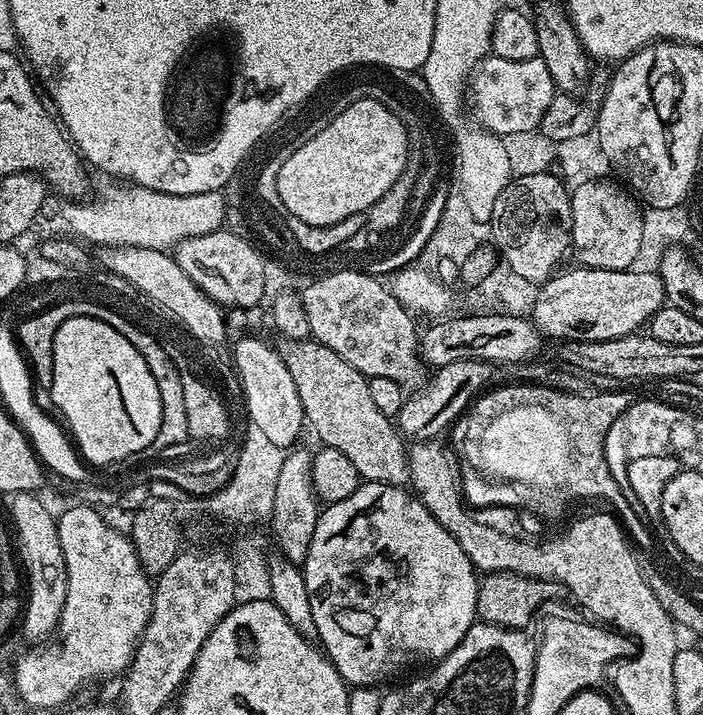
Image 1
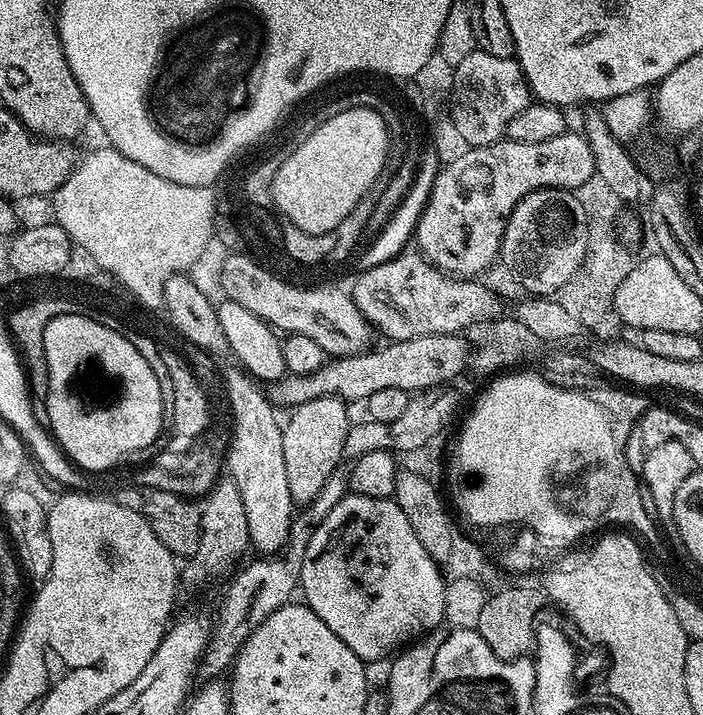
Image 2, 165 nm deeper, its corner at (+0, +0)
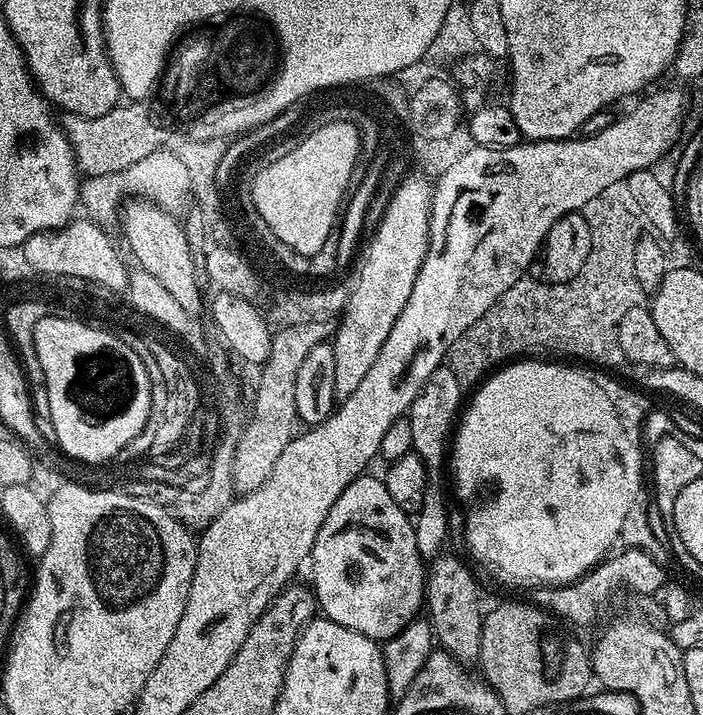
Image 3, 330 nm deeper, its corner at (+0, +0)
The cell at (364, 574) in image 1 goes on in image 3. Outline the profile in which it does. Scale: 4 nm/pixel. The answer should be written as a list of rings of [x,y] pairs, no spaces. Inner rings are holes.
[[[365,474],[358,477],[330,506],[330,514],[318,530],[318,538],[312,547],[311,587],[319,611],[338,626],[358,630],[371,640],[383,642],[399,634],[411,621],[417,619],[419,610],[426,600],[426,564],[418,554],[418,542],[414,538],[414,524],[409,513],[403,512],[390,498],[383,479],[379,475]]]

